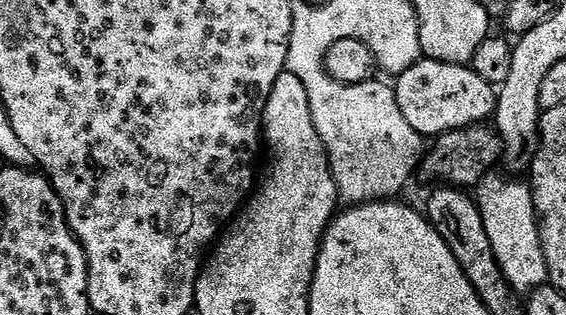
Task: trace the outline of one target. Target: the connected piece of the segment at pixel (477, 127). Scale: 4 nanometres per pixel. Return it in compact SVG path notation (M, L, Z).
M488 123L473 124L470 128L444 132L436 137L422 159L419 172L422 177L425 175L429 180L437 180L433 182L462 190L473 190L496 169L493 167L497 163L502 163L504 150L505 144L496 127Z

